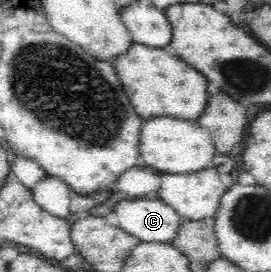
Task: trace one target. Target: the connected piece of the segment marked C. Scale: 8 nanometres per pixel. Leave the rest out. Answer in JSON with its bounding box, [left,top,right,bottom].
[112,198,180,243]

